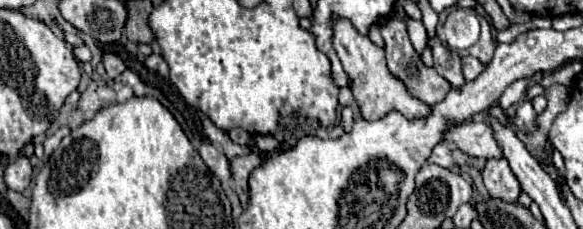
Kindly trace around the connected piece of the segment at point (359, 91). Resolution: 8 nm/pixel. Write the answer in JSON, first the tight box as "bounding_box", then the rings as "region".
{"bounding_box":[331,18,431,120],"region":[[[333,18],[331,20],[333,24],[333,46],[335,46],[335,52],[343,64],[343,70],[345,74],[351,78],[351,90],[353,90],[353,96],[359,104],[359,110],[361,110],[361,116],[365,120],[379,120],[383,118],[385,114],[397,110],[401,112],[403,116],[407,118],[421,118],[421,116],[427,116],[431,112],[431,108],[423,102],[419,102],[417,98],[413,98],[405,84],[391,76],[391,72],[387,70],[387,64],[385,64],[385,54],[383,54],[383,48],[379,48],[377,44],[373,44],[369,40],[369,36],[363,36],[355,30],[355,26],[351,26],[351,22],[347,22],[345,18]]]}

